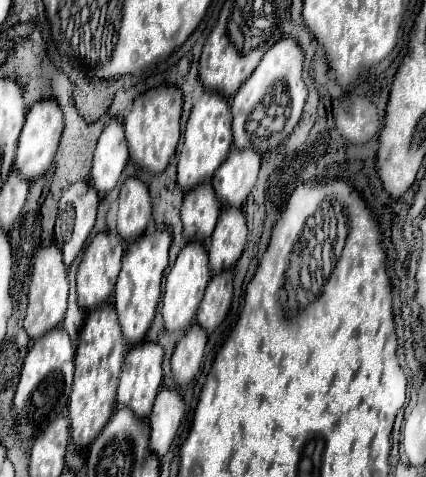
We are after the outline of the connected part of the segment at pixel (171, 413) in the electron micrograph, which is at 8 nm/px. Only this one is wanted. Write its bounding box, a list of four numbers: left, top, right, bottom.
[150,389,184,459]

